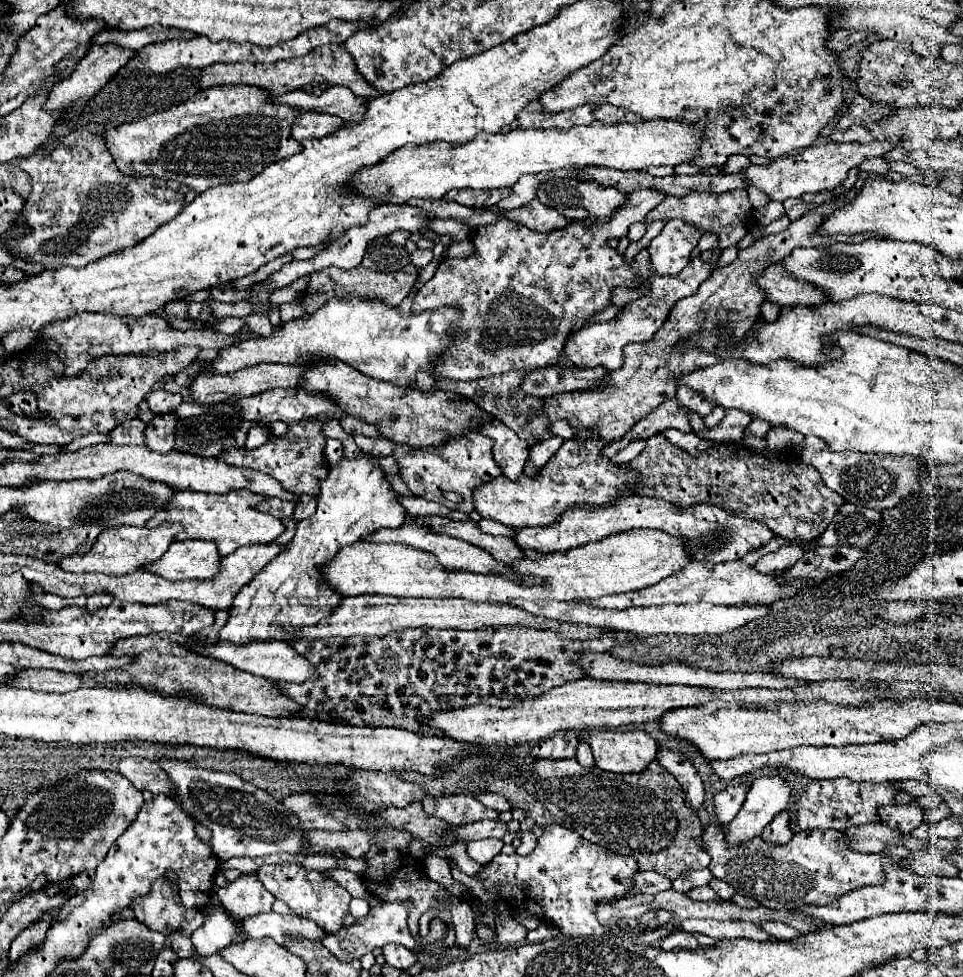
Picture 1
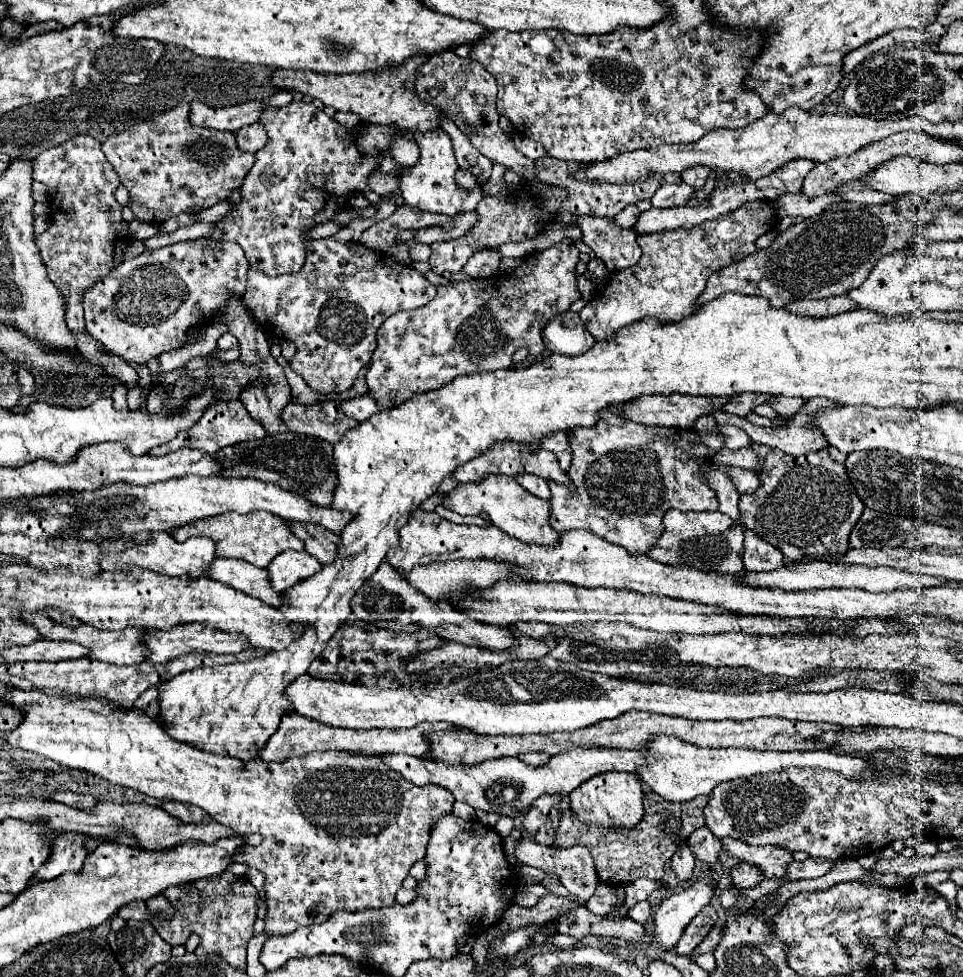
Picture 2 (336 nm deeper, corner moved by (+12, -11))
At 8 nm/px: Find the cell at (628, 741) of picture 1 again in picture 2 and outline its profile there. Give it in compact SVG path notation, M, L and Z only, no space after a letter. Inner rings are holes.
M609 771L603 775L595 775L587 783L581 783L571 795L569 805L579 815L583 823L593 823L601 827L635 827L643 817L643 789L635 773Z

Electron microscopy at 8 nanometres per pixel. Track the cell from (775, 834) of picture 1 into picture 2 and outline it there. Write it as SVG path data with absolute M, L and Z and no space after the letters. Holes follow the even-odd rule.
M741 861L741 863L737 863L731 869L731 879L733 879L735 887L743 889L743 887L755 887L755 885L759 885L765 879L765 875L763 875L763 871L757 865Z

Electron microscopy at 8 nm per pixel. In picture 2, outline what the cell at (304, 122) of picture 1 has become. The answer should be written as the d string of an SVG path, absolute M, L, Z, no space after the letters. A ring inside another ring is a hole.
M253 123L249 127L243 127L243 129L235 131L235 135L237 135L237 145L243 151L257 153L259 147L263 147L263 143L267 143L267 131L261 123Z

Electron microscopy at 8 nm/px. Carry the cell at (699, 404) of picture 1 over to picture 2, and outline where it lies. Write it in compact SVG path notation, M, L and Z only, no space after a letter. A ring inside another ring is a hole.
M751 393L737 395L737 397L731 397L731 403L727 403L727 407L723 407L723 411L739 415L739 417L747 417L757 405L767 403L771 399L773 399L773 395L751 395Z

